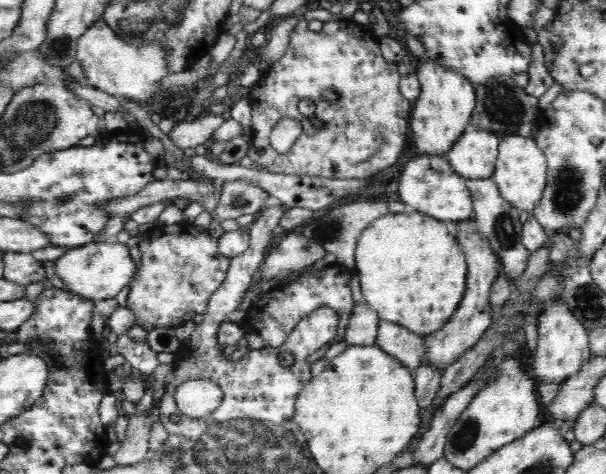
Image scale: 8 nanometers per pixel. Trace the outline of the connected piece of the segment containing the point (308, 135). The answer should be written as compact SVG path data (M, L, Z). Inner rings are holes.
M301 17L290 33L281 59L251 86L248 99L252 108L253 145L248 147L247 155L254 166L277 174L370 179L380 170L397 163L403 153L413 103L401 94L401 74L397 65L383 59L379 39L369 25L347 20L327 21L320 31L311 31L307 23ZM335 89L341 93L339 103L331 105L327 102L325 105L323 92L329 90L335 95ZM304 98L315 102L317 109L314 115L326 124L324 131L299 112L298 104ZM283 118L297 119L302 133L291 150L281 155L270 145L270 136Z

